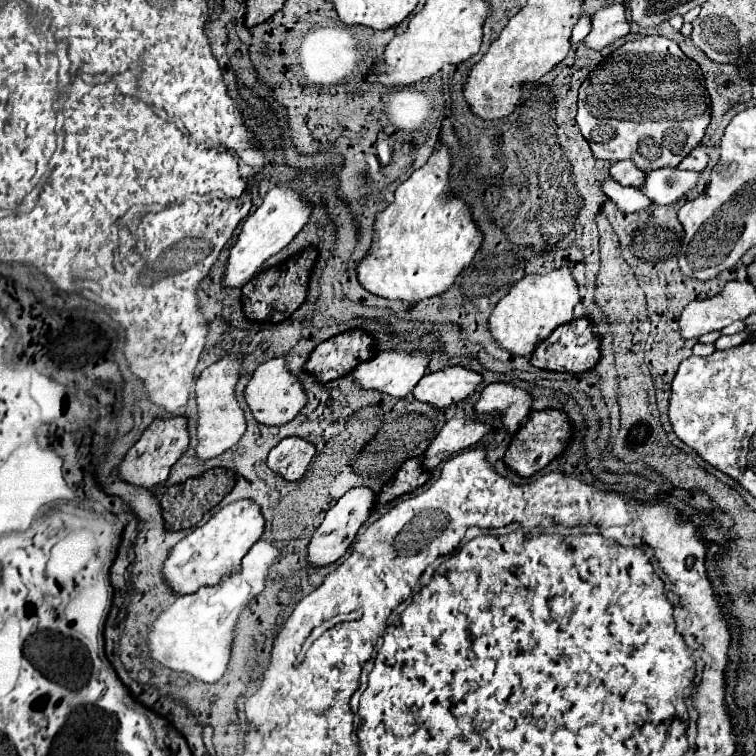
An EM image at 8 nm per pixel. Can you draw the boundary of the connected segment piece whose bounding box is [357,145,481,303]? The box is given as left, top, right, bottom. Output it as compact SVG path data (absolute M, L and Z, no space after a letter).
M441 145L431 153L429 161L421 169L413 171L409 179L405 179L395 189L395 201L377 213L373 225L373 243L357 267L357 281L371 295L417 303L445 293L453 285L461 269L465 269L465 265L473 261L477 249L481 247L481 231L473 223L469 207L461 199L451 197L449 169L451 169L451 153Z

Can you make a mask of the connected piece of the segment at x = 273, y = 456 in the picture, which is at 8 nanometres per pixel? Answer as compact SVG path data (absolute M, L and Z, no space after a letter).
M287 437L281 441L281 445L273 447L267 457L267 467L281 475L285 481L299 481L311 459L315 455L315 447L307 441L301 441L299 437Z

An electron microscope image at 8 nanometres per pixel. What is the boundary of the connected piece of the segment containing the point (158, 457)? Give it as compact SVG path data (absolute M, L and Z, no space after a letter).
M169 417L165 421L155 419L149 425L149 429L145 429L141 439L127 451L127 455L119 463L119 467L117 467L119 477L129 485L151 489L169 477L171 465L181 457L181 453L187 449L187 445L189 445L189 433L187 433L185 417Z

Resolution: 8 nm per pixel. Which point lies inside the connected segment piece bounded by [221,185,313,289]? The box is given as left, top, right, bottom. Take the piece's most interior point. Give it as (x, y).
(281, 216)

